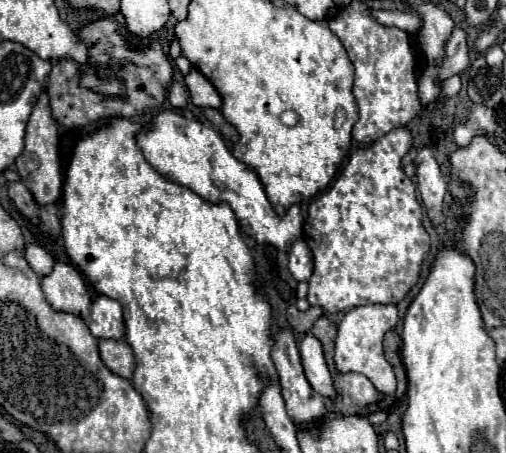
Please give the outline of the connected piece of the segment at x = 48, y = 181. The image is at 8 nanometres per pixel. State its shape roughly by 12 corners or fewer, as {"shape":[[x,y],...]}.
{"shape":[[40,95],[18,175],[40,207],[60,199],[56,121]]}

